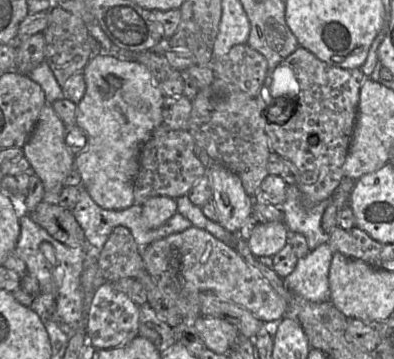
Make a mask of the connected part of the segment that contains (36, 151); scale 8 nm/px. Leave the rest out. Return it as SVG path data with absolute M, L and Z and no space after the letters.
M46 104L40 112L31 137L23 147L24 156L30 163L31 170L43 183L43 202L49 204L57 205L59 194L64 188L64 179L74 167L75 156L69 151L65 137L66 128L63 121L53 110L51 104Z

